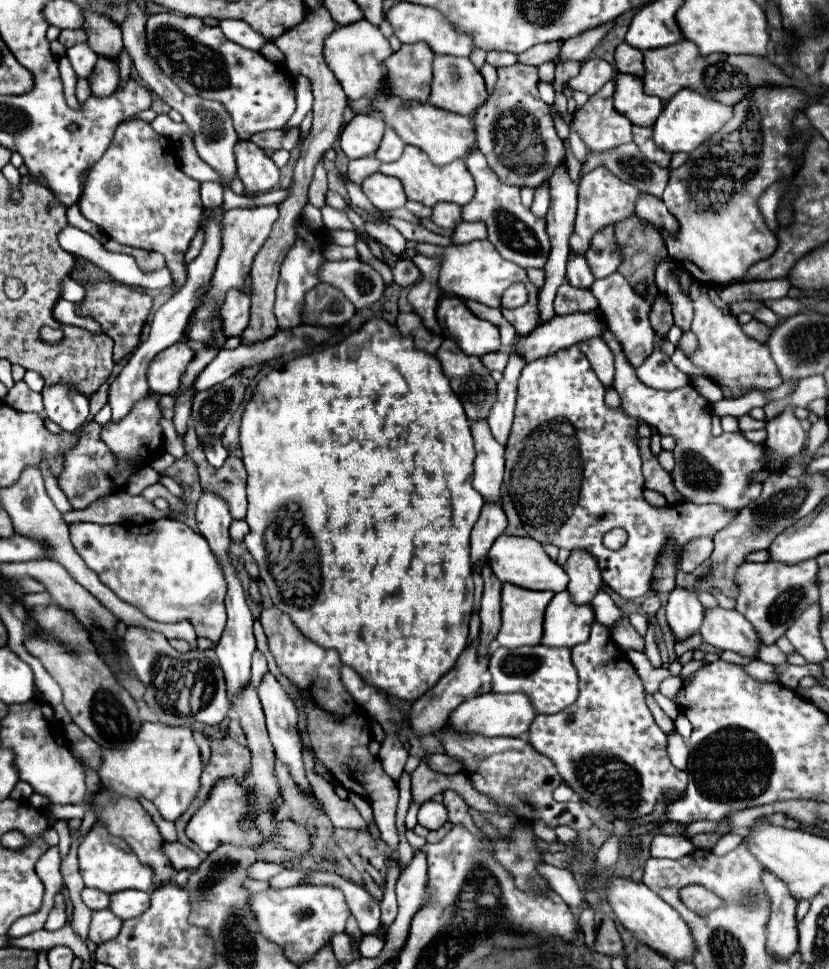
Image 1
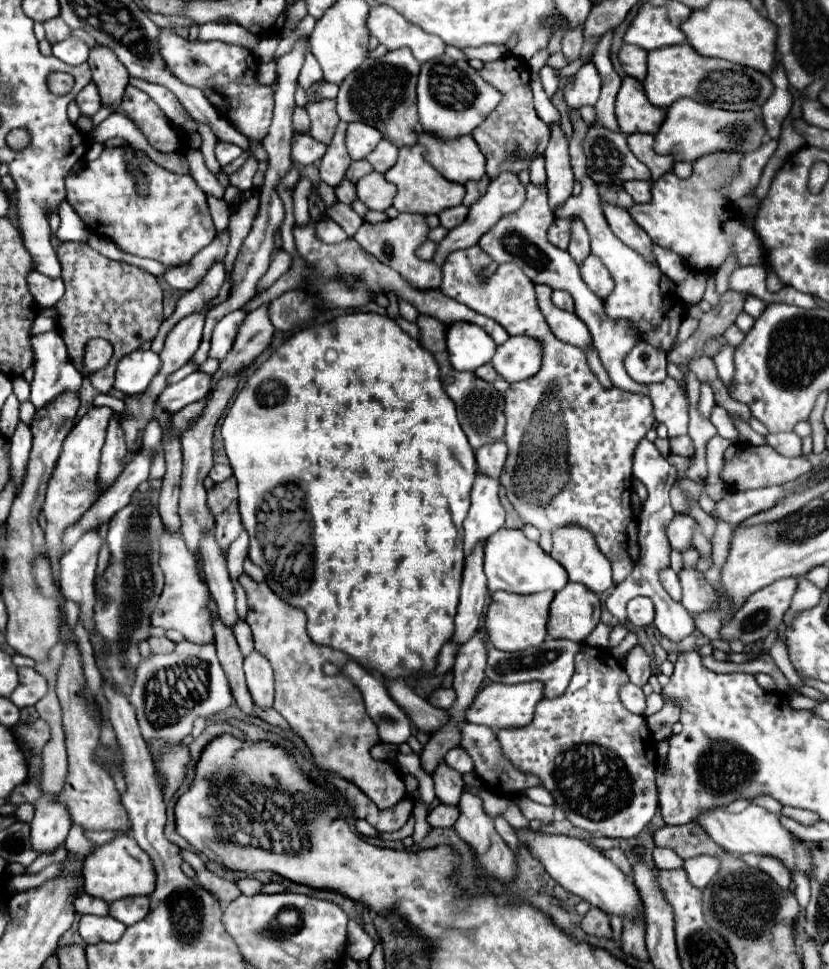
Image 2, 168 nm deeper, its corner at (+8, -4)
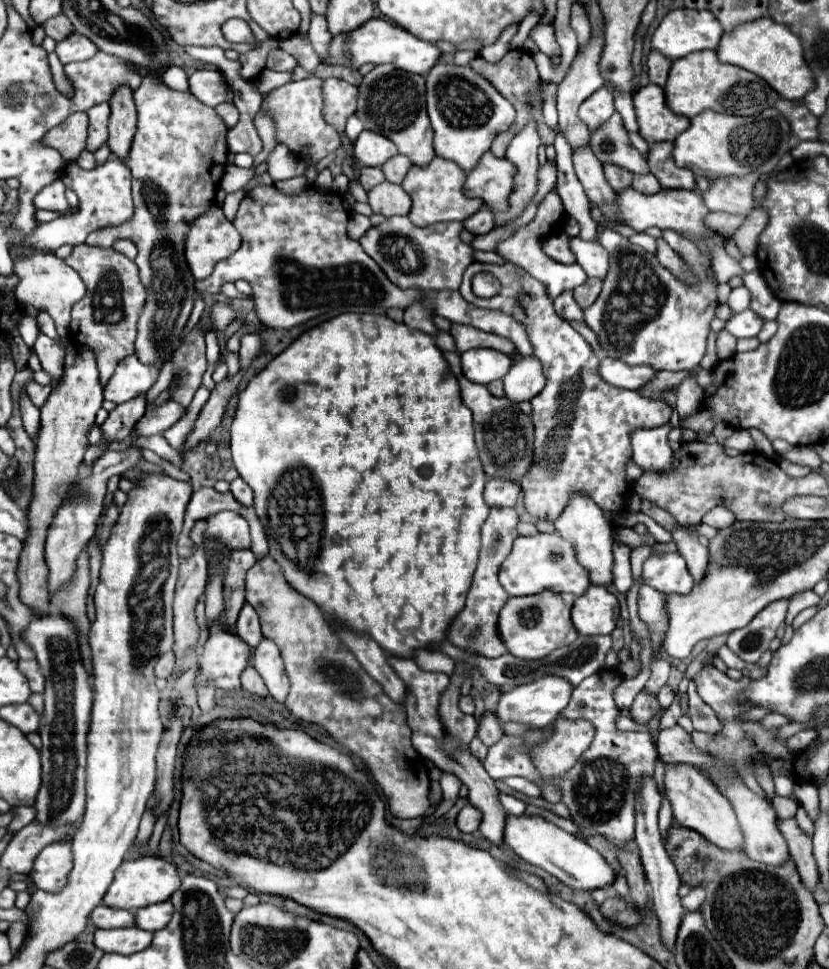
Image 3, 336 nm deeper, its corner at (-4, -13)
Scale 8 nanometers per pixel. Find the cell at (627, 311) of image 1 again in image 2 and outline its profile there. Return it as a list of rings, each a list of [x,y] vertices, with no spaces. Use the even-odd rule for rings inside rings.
[[[589,256],[583,264],[581,264],[581,276],[585,280],[585,284],[589,286],[591,292],[595,292],[601,300],[605,300],[605,296],[609,296],[609,292],[613,292],[613,278],[609,276],[609,270],[601,264],[599,258]]]

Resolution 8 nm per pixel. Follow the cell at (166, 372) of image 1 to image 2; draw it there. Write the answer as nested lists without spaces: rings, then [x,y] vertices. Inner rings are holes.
[[[137,350],[121,358],[115,374],[113,388],[135,394],[145,392],[145,388],[153,382],[153,376],[157,376],[157,370],[161,370],[161,358],[153,350]]]

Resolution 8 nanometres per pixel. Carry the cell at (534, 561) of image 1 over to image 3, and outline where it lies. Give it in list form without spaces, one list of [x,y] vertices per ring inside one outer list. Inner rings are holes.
[[[537,533],[531,537],[517,537],[513,541],[511,555],[501,565],[499,583],[511,597],[533,595],[547,589],[555,593],[573,593],[579,597],[591,585],[589,573],[585,567],[579,565],[573,545],[569,545],[569,541],[565,541],[559,533]]]

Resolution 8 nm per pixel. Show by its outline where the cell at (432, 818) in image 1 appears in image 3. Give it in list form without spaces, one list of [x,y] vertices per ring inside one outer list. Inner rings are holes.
[[[465,805],[461,811],[459,811],[459,815],[457,815],[457,827],[463,831],[463,833],[475,833],[477,829],[479,829],[479,825],[481,825],[481,811],[477,809],[477,807],[473,807],[473,805]]]

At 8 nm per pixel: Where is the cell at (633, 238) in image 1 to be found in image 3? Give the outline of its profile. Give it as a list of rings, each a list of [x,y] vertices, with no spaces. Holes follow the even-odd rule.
[[[603,165],[605,169],[605,177],[609,181],[609,185],[615,189],[615,191],[621,191],[623,187],[629,187],[631,185],[631,173],[627,169],[617,169],[615,165]]]

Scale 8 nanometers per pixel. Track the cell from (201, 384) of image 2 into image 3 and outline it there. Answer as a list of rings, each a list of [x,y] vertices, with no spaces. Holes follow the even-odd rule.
[[[175,401],[163,403],[155,409],[147,409],[147,413],[133,425],[131,433],[139,437],[151,437],[155,433],[163,433],[171,425],[175,425],[183,415],[185,415],[185,409],[179,403]]]

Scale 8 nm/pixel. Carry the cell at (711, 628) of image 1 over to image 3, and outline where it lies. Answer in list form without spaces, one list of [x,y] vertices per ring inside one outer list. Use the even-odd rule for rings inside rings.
[[[679,527],[671,531],[671,537],[677,545],[677,551],[683,555],[683,559],[687,561],[687,567],[693,575],[695,581],[701,581],[709,563],[709,551],[705,545],[699,543],[699,535],[691,533],[687,527]]]

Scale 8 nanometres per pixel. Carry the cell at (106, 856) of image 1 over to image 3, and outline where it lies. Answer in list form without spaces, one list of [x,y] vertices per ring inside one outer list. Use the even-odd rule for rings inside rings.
[[[141,857],[135,861],[125,859],[123,865],[115,871],[115,879],[111,883],[111,887],[107,889],[103,903],[107,907],[115,907],[115,909],[141,909],[153,903],[161,903],[167,901],[177,889],[179,889],[181,881],[179,881],[179,873],[177,867],[165,859],[159,857]]]

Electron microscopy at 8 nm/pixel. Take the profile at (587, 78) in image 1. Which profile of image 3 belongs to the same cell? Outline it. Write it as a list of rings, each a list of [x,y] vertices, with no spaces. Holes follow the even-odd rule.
[[[601,87],[589,99],[583,101],[579,109],[579,117],[589,127],[589,131],[593,131],[599,129],[613,115],[613,111],[615,111],[613,95],[605,87]]]

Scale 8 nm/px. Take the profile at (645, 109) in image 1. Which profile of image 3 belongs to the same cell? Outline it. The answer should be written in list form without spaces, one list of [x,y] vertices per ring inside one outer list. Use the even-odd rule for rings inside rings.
[[[645,85],[633,95],[639,135],[647,143],[657,141],[675,141],[689,127],[689,119],[673,113],[665,105],[665,95],[659,85]]]

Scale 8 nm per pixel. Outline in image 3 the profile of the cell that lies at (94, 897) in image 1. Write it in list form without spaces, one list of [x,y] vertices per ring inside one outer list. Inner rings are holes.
[[[99,905],[91,913],[91,921],[99,929],[133,927],[135,925],[135,915],[131,911],[123,911],[123,909],[113,909],[113,907],[107,907],[107,905]]]

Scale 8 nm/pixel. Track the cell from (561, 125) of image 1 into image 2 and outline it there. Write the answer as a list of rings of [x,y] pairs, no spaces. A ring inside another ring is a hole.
[[[531,76],[531,88],[533,88],[533,96],[535,96],[537,116],[539,116],[547,126],[557,124],[557,120],[561,120],[561,114],[559,114],[559,110],[551,104],[551,100],[545,96],[545,92],[543,92],[543,88],[541,88],[539,76]]]

